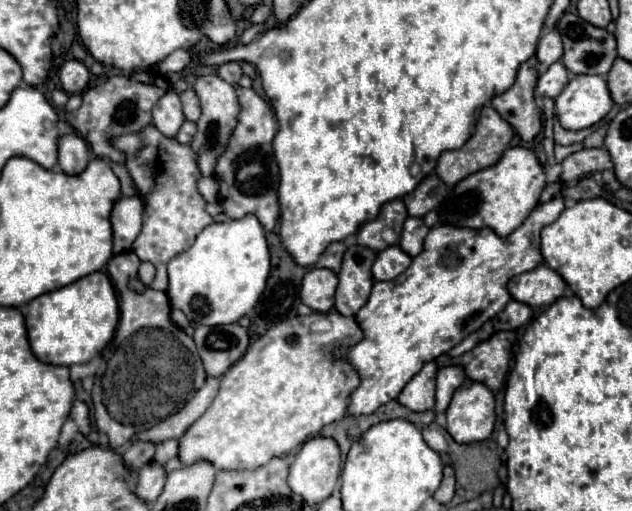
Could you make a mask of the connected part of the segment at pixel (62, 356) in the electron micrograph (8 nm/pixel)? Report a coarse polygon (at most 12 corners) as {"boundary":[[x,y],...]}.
{"boundary":[[92,272],[28,304],[32,352],[92,360],[114,336],[118,300]]}

